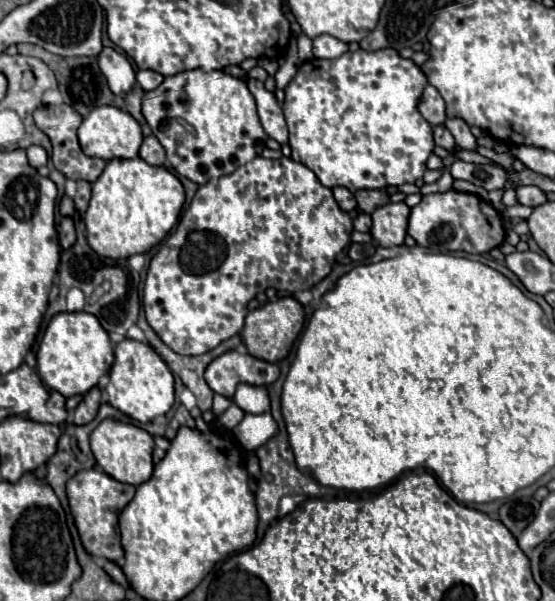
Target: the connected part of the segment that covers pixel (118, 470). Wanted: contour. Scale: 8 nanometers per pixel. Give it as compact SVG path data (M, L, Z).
M105 419L103 423L99 423L99 427L91 433L91 451L99 463L99 467L111 475L113 479L121 481L121 483L129 483L129 485L139 485L143 481L147 481L153 473L153 437L133 425L133 423L123 423L117 419Z

